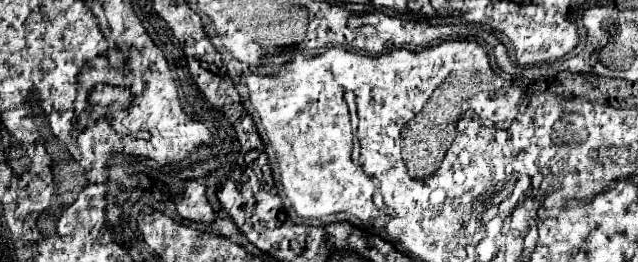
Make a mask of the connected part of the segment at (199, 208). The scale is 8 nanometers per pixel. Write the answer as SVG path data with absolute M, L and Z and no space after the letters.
M188 181L184 195L174 197L174 201L176 201L180 217L184 217L188 221L204 223L204 225L212 225L216 221L216 213L206 199L204 185L200 185L196 181Z

